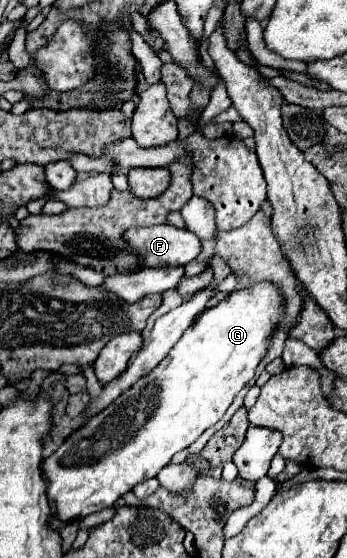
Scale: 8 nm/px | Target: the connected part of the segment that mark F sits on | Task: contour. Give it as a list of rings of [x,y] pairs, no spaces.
[[[170,224],[128,228],[124,240],[140,258],[140,266],[148,268],[186,266],[200,254],[200,240],[188,228]]]

